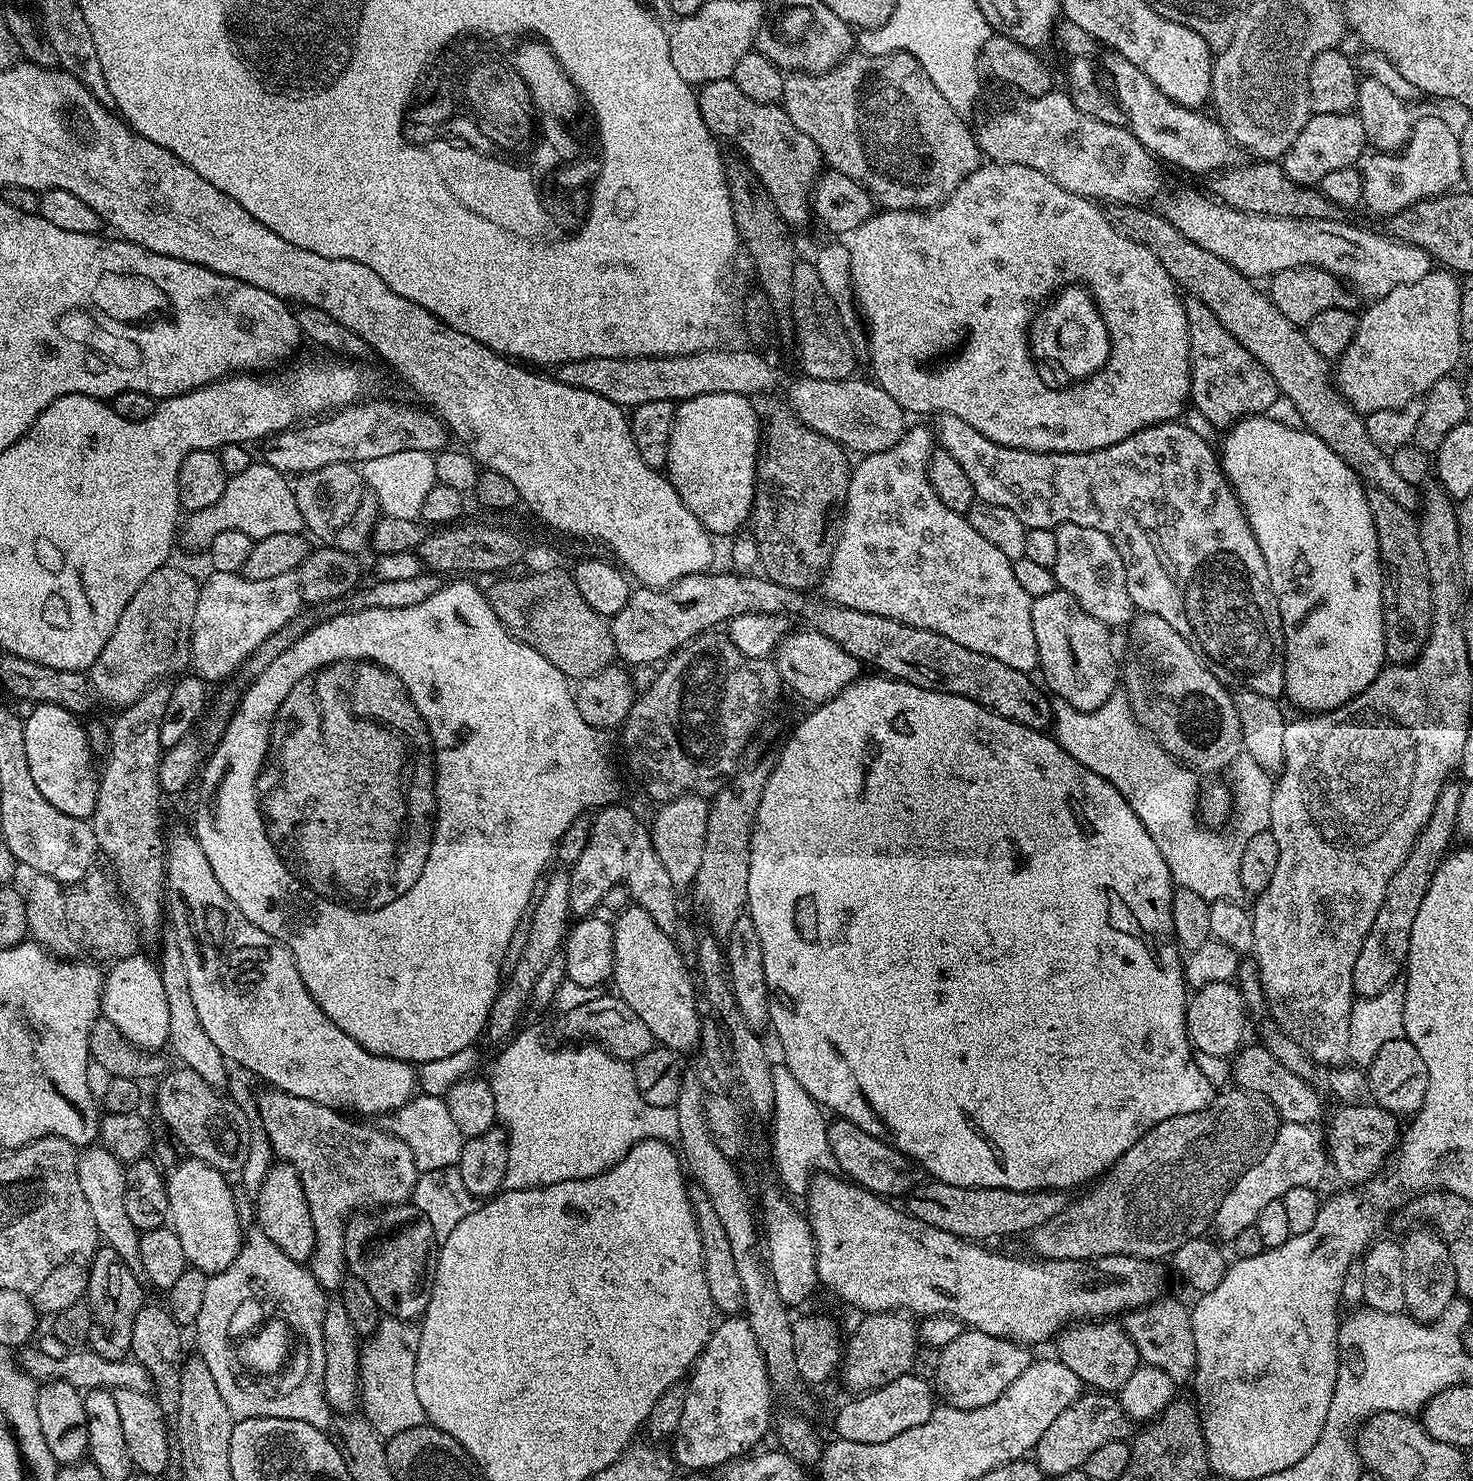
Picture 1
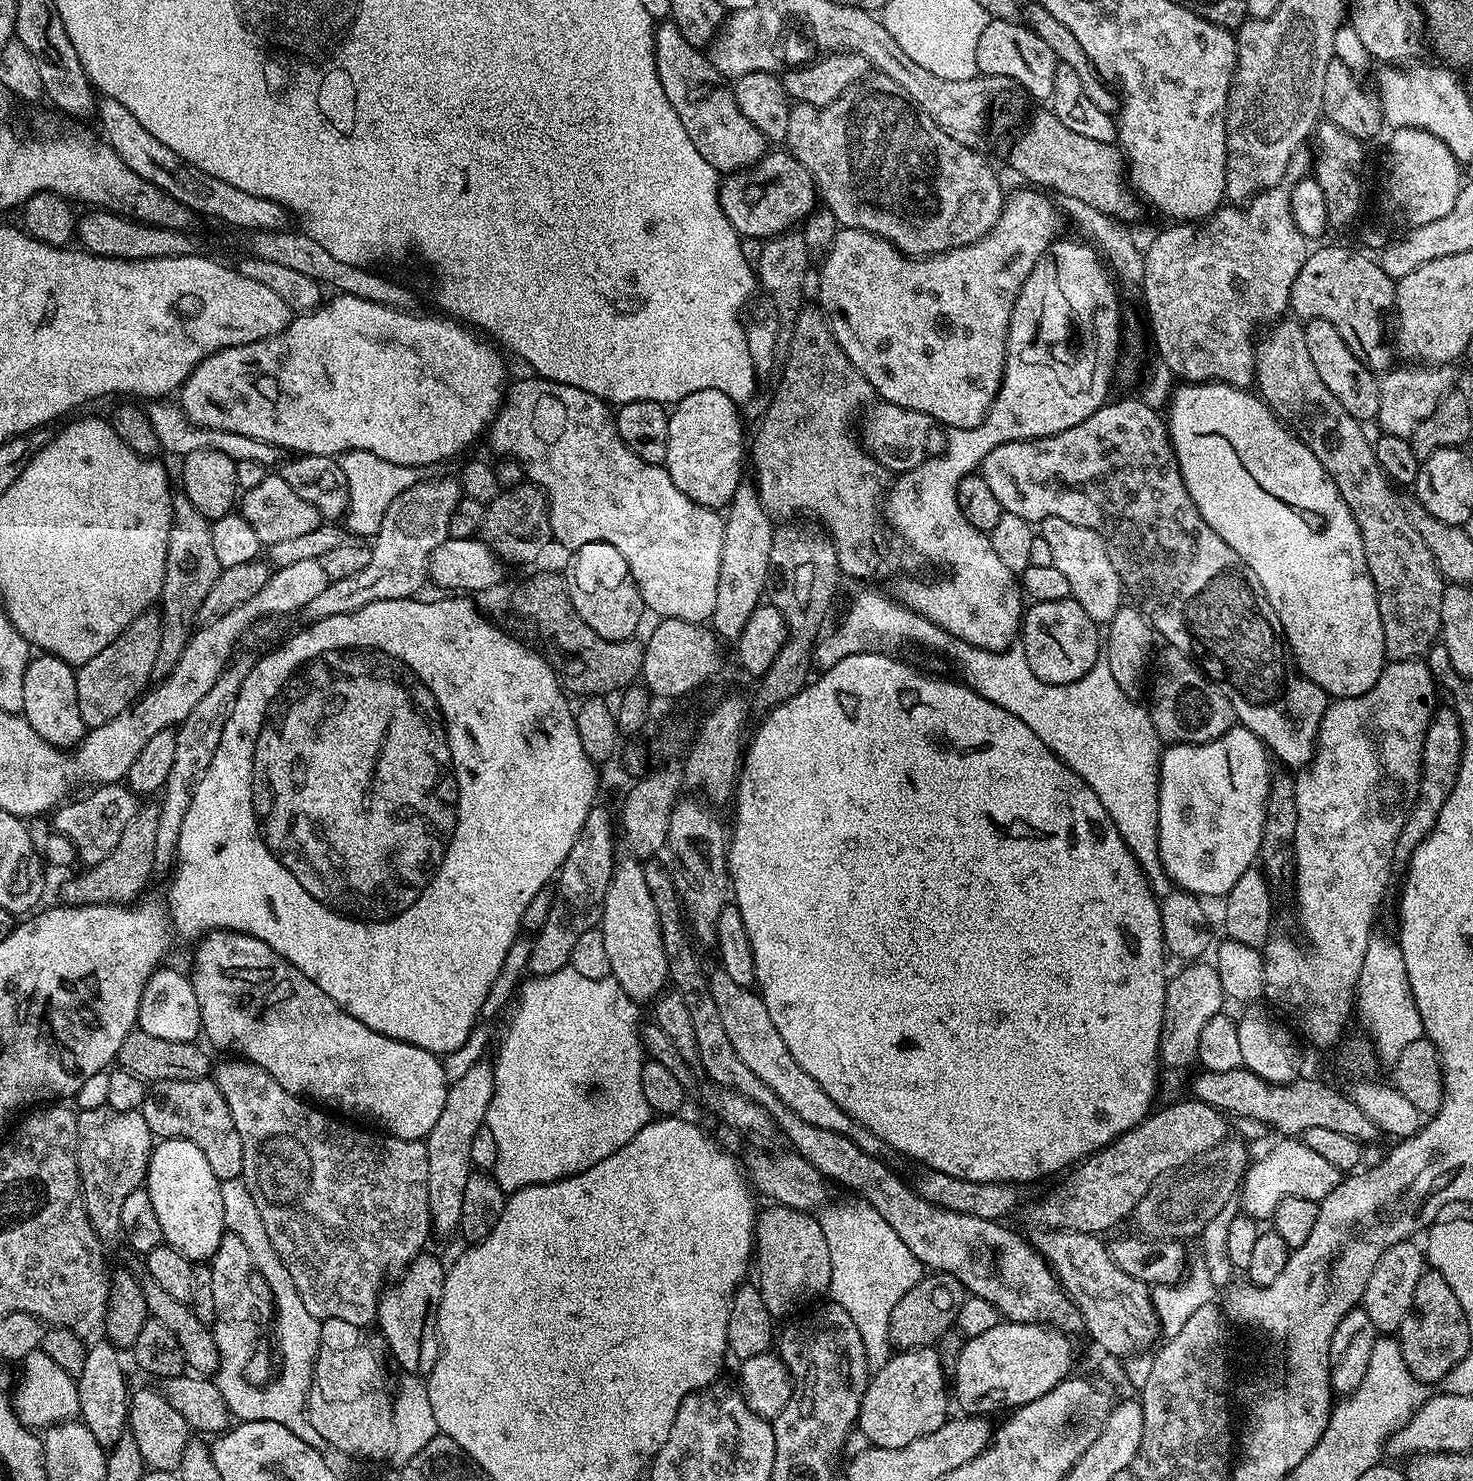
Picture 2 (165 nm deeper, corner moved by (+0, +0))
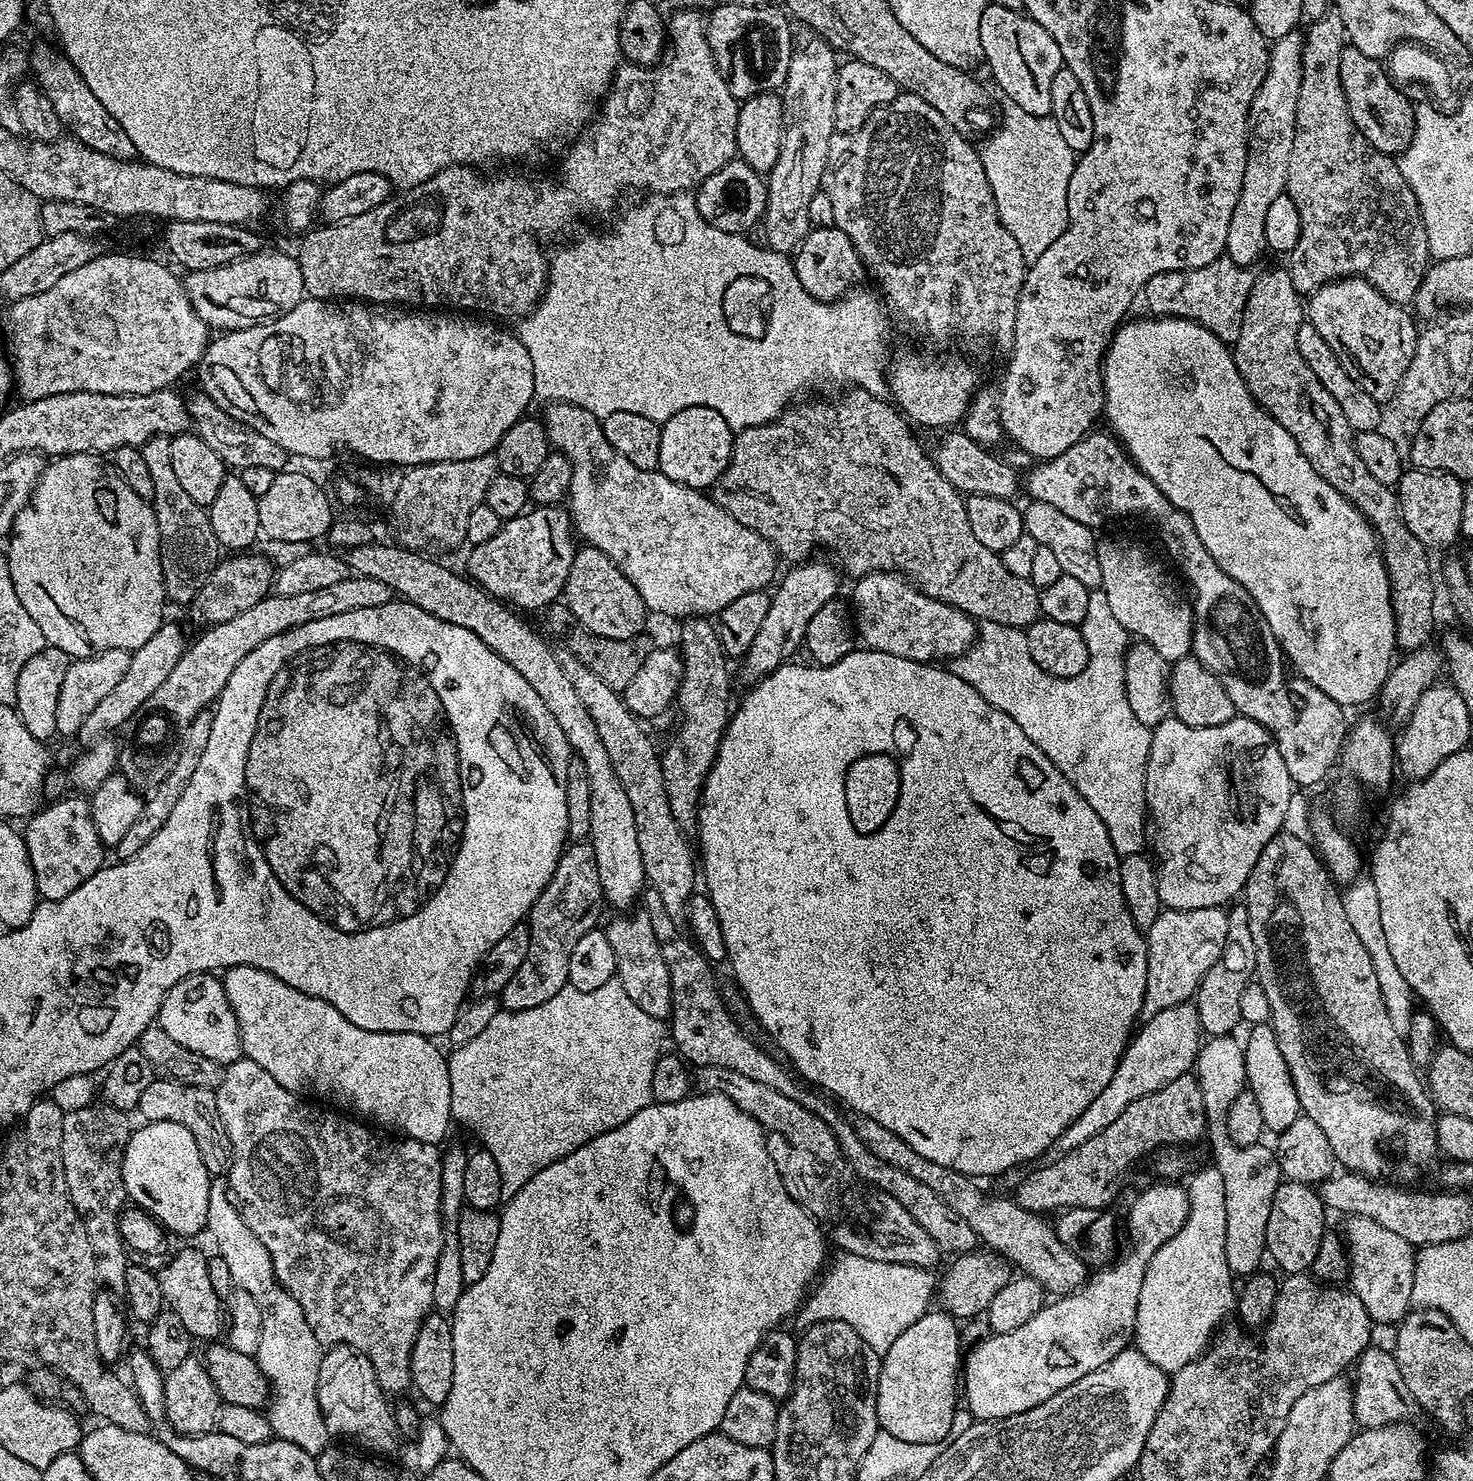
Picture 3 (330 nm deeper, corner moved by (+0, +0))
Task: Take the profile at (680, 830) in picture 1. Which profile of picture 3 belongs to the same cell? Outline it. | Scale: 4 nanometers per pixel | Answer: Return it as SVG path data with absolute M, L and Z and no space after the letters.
M809 558L797 563L789 567L792 569L785 576L783 573L779 577L775 585L776 592L771 593L770 610L766 610L766 618L758 634L754 634L754 642L750 642L750 650L742 658L744 676L748 682L761 680L762 677L769 676L774 670L789 663L795 657L792 655L798 650L801 651L805 643L807 626L810 625L811 618L827 603L837 599L836 591L840 588L839 578L841 579L837 569L827 559L824 559L825 561L816 559Z

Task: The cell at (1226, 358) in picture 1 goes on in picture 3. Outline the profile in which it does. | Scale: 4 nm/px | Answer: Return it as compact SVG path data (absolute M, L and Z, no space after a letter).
M1221 258L1201 268L1187 268L1154 274L1150 282L1146 282L1142 300L1148 303L1153 317L1177 316L1183 320L1193 320L1195 324L1209 328L1223 343L1235 345L1242 314L1246 306L1246 298L1252 289L1253 273L1247 267L1238 265L1233 260Z

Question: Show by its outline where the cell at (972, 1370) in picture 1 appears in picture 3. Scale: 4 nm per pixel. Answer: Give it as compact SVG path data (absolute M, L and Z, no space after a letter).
M1156 1182L1160 1184L1152 1184L1145 1192L1140 1192L1136 1196L1136 1201L1132 1204L1132 1209L1128 1212L1128 1232L1126 1228L1126 1247L1117 1255L1111 1266L1101 1267L1099 1270L1087 1277L1084 1283L1076 1289L1075 1292L1068 1293L1053 1299L1051 1302L1045 1303L1044 1307L1038 1310L1038 1314L1034 1314L1034 1318L1030 1318L1030 1322L1025 1322L1023 1326L1018 1326L1018 1330L1010 1330L1006 1334L991 1334L985 1337L980 1344L967 1353L966 1359L962 1364L962 1396L966 1401L966 1407L972 1413L976 1420L1001 1420L1002 1418L1010 1418L1014 1414L1022 1414L1026 1410L1034 1410L1034 1406L1038 1406L1042 1402L1046 1402L1046 1398L1054 1398L1054 1394L1058 1394L1058 1390L1066 1390L1066 1386L1070 1386L1074 1382L1078 1382L1078 1378L1082 1378L1086 1374L1090 1374L1094 1370L1098 1370L1102 1366L1106 1366L1106 1362L1110 1362L1119 1352L1129 1347L1133 1343L1135 1335L1135 1314L1138 1312L1138 1296L1142 1287L1143 1275L1146 1274L1146 1268L1150 1265L1150 1260L1154 1254L1158 1253L1158 1248L1164 1246L1186 1222L1188 1214L1188 1189L1187 1187L1178 1185L1176 1182Z

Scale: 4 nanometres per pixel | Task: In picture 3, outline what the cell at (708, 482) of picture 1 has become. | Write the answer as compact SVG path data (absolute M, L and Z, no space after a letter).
M706 406L678 410L678 414L663 421L660 433L662 450L659 471L679 484L701 490L711 489L732 457L734 429L728 425L726 418L722 418L722 414L718 414L718 410L710 410Z

